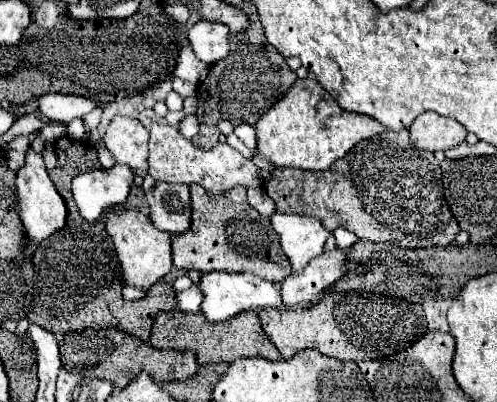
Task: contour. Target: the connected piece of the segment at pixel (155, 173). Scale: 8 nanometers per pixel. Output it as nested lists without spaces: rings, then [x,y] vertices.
[[[153,109],[143,111],[143,125],[149,129],[149,175],[155,181],[165,183],[197,183],[201,185],[209,197],[223,197],[233,187],[263,187],[265,179],[261,177],[255,163],[243,157],[237,149],[227,143],[219,143],[215,149],[205,151],[185,139],[177,129],[173,129],[167,119],[159,117]]]

